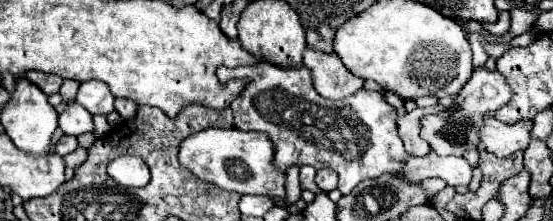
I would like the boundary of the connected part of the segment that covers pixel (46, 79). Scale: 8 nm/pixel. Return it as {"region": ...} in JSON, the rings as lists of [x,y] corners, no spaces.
{"region":[[[26,72],[26,80],[36,84],[44,94],[54,94],[62,86],[62,78],[54,74],[44,74],[44,72]]]}

